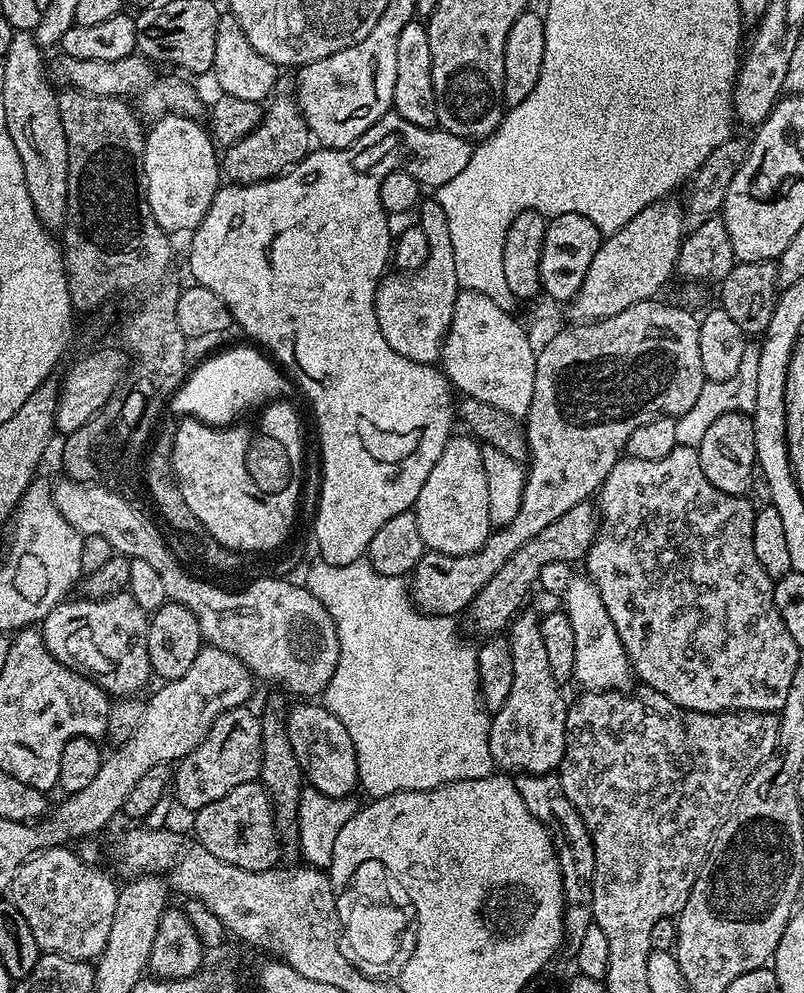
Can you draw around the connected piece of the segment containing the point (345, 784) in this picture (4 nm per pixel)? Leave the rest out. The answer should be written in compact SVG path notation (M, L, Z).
M320 702L293 703L287 722L290 746L294 746L305 781L327 796L352 796L358 788L358 758L354 742L350 742L350 734L346 734L346 726Z

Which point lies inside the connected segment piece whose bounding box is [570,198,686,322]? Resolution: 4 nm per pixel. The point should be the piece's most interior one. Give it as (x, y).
(631, 265)

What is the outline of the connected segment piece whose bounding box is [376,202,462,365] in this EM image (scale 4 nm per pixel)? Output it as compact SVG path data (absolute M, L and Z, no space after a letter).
M438 202L432 204L430 251L426 262L418 270L395 275L385 275L376 288L376 313L382 338L386 338L390 350L398 350L402 358L435 365L454 318L456 299L462 290L458 270L454 267L454 246L450 246L450 226Z

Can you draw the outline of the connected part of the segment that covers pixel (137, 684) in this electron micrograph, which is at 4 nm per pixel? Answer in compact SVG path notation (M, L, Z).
M127 590L101 600L72 599L65 598L61 604L54 606L54 610L50 610L50 614L46 614L44 620L40 621L38 631L46 642L46 650L50 650L50 654L54 654L54 658L58 658L62 666L81 672L83 676L93 680L103 692L108 693L109 697L132 698L140 694L140 691L147 686L148 679L153 679L154 676L148 649L149 613L144 612L142 606L138 606L138 602L134 602L131 592Z

